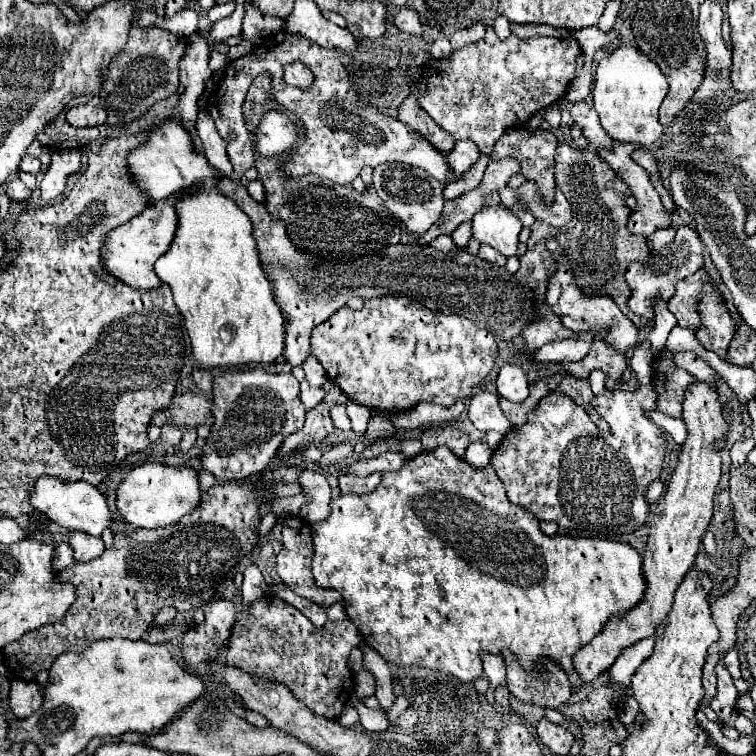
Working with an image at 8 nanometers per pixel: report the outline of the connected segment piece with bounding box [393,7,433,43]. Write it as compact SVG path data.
M403 7L403 9L393 17L393 23L395 23L401 31L405 31L405 33L415 33L415 35L419 35L419 37L425 37L429 43L433 43L433 39L431 39L429 35L425 35L423 29L421 29L421 17L419 17L419 13L413 11L411 7Z

